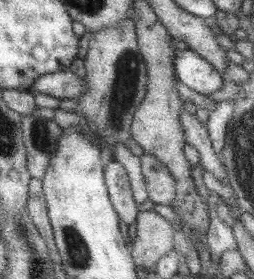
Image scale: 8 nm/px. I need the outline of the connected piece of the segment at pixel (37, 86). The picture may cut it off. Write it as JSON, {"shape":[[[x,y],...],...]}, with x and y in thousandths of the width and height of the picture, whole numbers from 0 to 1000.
{"shape":[[[220,254],[150,276],[114,326],[240,355],[303,355],[335,315],[331,280],[311,280],[280,254]]]}

